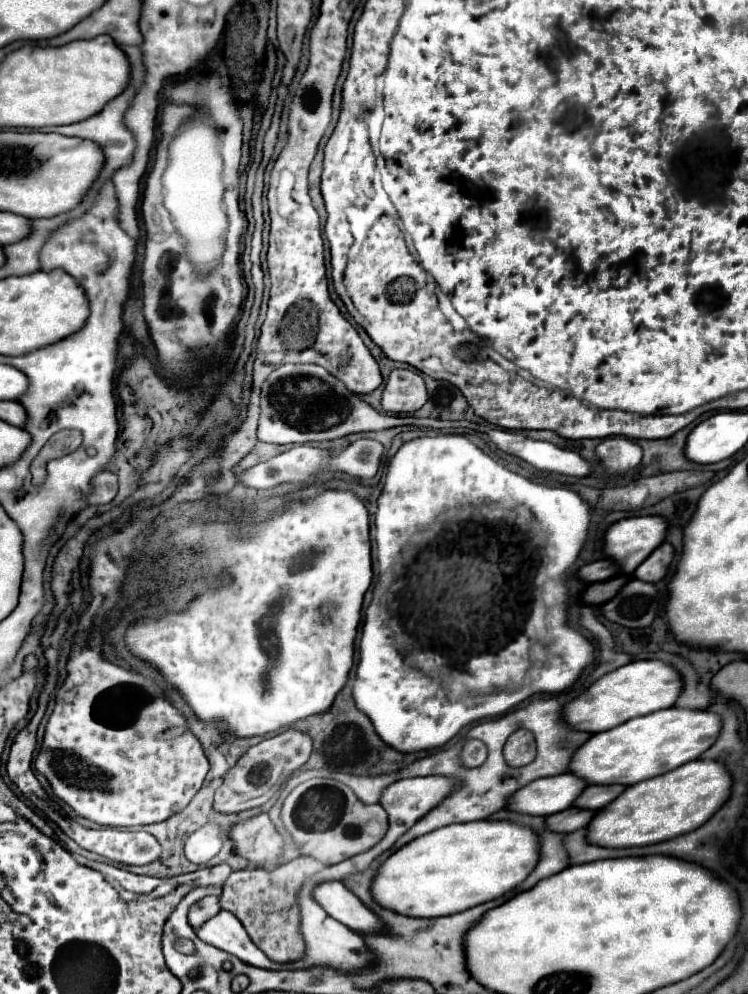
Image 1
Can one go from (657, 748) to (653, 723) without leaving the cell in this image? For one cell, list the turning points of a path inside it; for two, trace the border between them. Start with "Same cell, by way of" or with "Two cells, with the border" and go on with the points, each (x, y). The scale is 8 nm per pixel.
Same cell, by way of (655, 750)

